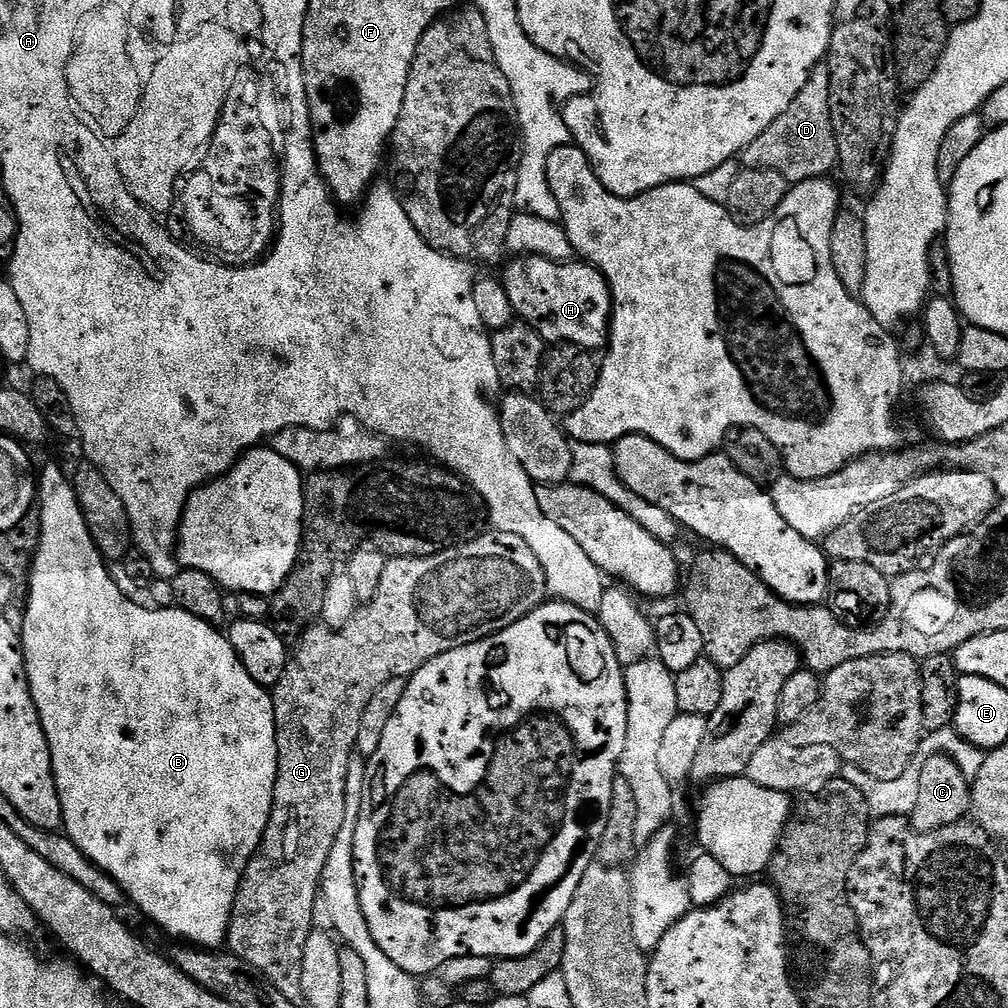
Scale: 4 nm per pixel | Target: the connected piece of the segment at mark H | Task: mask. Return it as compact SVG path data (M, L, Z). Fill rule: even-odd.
M523 254L517 255L512 258L508 264L508 269L505 270L504 276L502 275L502 283L506 294L510 298L510 306L513 313L523 323L529 324L541 338L544 339L549 345L555 346L557 344L573 344L579 348L587 348L589 350L597 350L596 348L603 349L608 343L608 330L612 327L612 291L608 285L608 279L600 273L600 269L594 267L593 264L587 262L561 262L558 260L547 260L544 256L525 256Z

